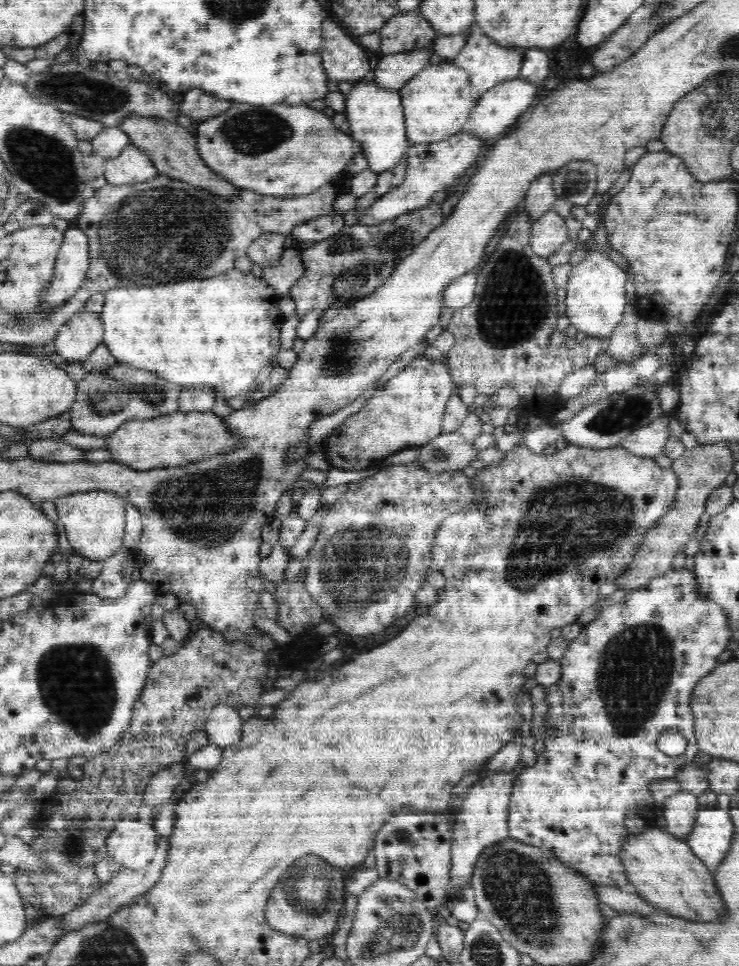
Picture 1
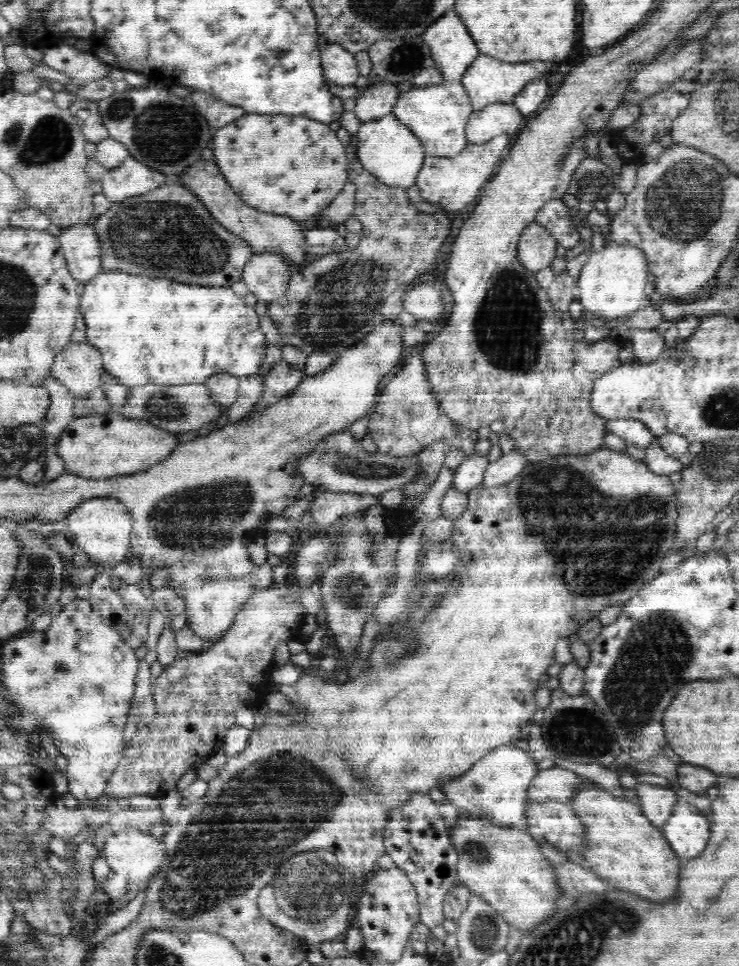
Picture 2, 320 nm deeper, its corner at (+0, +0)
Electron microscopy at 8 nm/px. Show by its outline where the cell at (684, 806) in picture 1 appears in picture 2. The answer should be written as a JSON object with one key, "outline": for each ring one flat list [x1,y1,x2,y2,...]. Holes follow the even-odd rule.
{"outline":[[638,783,635,790,642,812,652,824,662,828,679,802,676,793,668,787,648,783]]}

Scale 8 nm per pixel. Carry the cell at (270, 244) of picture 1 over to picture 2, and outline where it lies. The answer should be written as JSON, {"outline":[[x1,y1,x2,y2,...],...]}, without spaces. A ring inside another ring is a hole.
{"outline":[[253,254,244,268,243,280,258,301,270,304,287,292,293,271,280,255]]}

